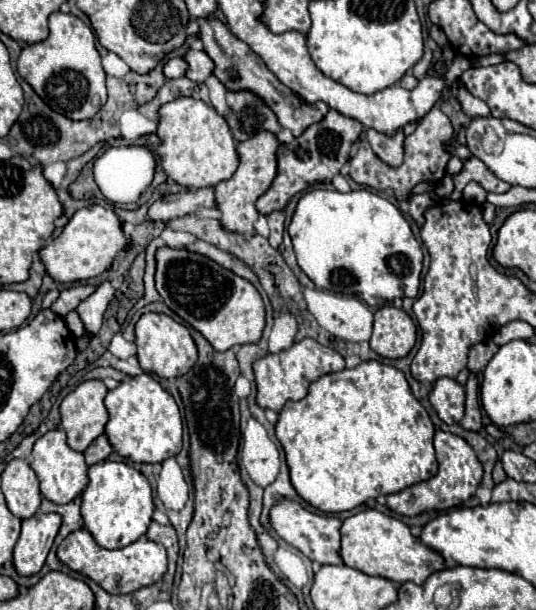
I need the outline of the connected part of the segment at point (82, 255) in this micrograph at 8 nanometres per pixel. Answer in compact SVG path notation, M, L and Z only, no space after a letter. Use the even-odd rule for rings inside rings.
M88 206L76 210L70 222L64 226L60 236L52 238L38 254L46 268L46 274L54 282L78 282L88 280L102 274L110 268L114 256L126 246L126 238L122 234L122 224L118 216L110 208Z

